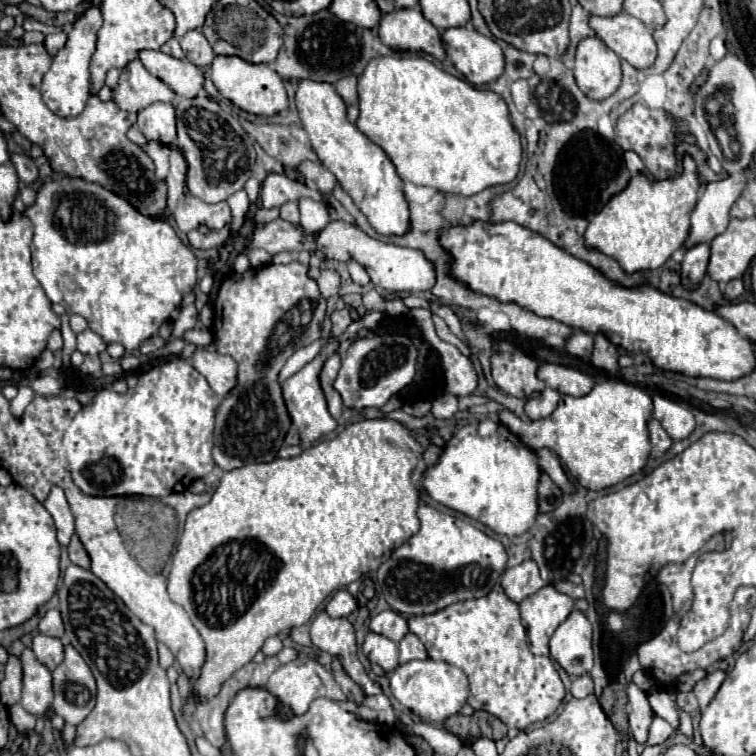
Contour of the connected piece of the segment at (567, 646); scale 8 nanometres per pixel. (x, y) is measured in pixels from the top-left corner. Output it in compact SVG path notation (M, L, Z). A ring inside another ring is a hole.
M573 610L569 618L553 632L549 652L571 678L583 676L593 668L591 622L583 612Z

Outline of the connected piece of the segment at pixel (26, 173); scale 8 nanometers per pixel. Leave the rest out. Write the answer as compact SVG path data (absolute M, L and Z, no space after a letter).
M11 156L11 162L15 164L15 170L19 174L19 178L25 182L25 184L31 184L37 180L37 166L31 158L27 156Z

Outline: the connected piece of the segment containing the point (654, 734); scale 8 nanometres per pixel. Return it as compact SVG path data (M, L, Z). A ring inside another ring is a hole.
M655 716L655 718L653 718L653 724L651 724L651 728L649 728L647 746L663 744L663 742L665 742L665 740L667 740L671 734L673 734L673 726L671 726L667 720L663 720L663 718Z

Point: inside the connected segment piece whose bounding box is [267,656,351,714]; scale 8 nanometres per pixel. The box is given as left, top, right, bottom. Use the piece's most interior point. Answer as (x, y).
(295, 684)

